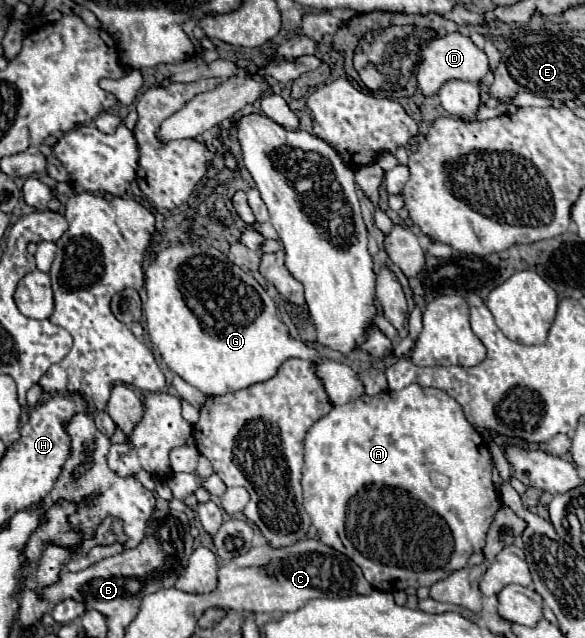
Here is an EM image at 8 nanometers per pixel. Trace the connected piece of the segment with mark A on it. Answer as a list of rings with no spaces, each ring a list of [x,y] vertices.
[[[417,383],[401,389],[401,391],[383,391],[373,397],[361,395],[359,399],[345,403],[345,405],[335,405],[323,419],[319,419],[305,437],[305,465],[303,465],[303,507],[311,517],[311,525],[317,529],[319,539],[333,547],[335,551],[347,555],[351,561],[355,561],[365,579],[379,591],[401,591],[407,587],[431,587],[433,583],[445,579],[449,573],[463,569],[469,561],[469,557],[477,551],[483,549],[485,543],[485,533],[491,525],[491,519],[495,511],[499,509],[499,493],[493,489],[491,481],[491,453],[487,449],[487,443],[483,437],[475,431],[475,427],[465,419],[461,405],[451,399],[445,391],[433,389],[433,387],[421,387]]]

